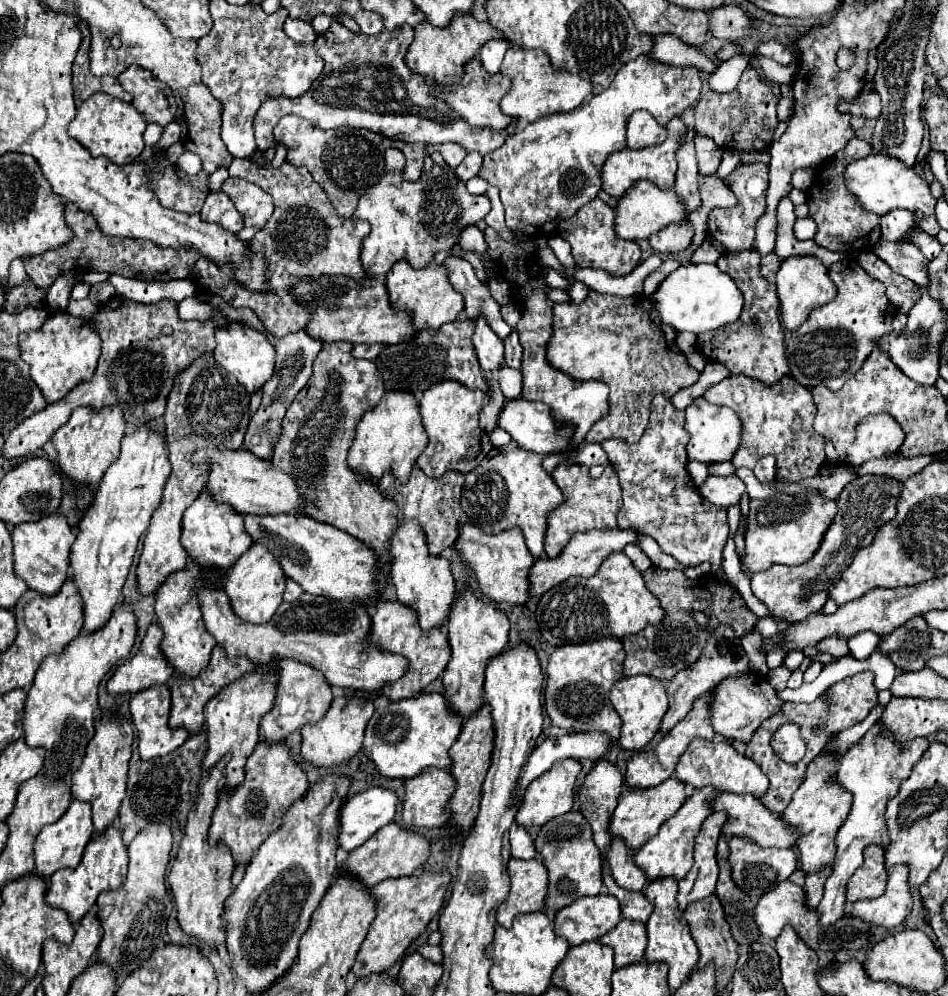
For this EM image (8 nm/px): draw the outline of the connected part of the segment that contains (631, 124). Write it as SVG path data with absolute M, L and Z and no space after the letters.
M634 112L628 120L628 148L656 146L666 140L666 128L660 126L648 112Z

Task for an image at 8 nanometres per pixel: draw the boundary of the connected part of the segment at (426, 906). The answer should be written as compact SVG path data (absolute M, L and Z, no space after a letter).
M422 872L418 876L388 878L376 884L372 888L372 894L378 898L376 918L370 924L368 936L362 942L352 972L358 978L364 978L370 972L388 970L404 954L404 950L426 930L428 922L440 912L440 908L444 906L448 884L450 884L448 872Z

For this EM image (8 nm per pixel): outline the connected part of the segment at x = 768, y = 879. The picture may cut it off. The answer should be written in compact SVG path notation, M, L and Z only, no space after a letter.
M736 836L730 840L730 866L732 866L732 878L736 880L738 888L742 888L748 896L760 898L766 890L776 888L780 882L788 880L792 872L798 870L798 858L794 850L762 848L752 840L744 840L742 836Z

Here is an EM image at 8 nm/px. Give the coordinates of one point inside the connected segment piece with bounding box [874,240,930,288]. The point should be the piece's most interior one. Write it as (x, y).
(906, 259)

